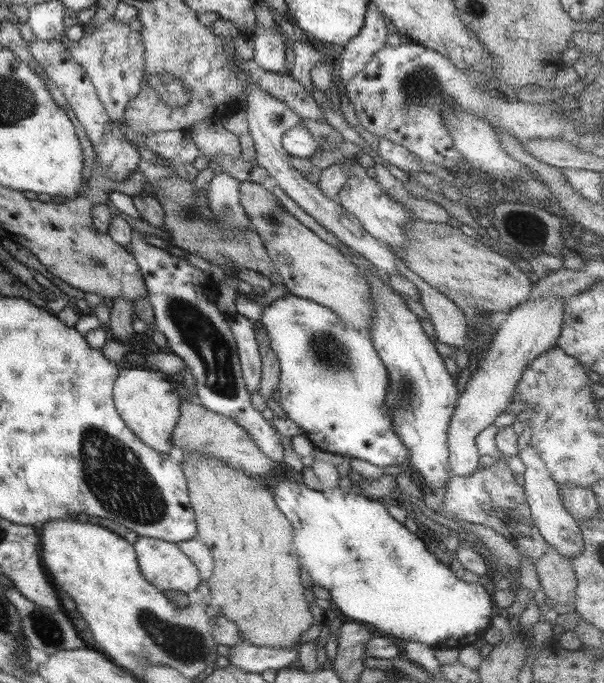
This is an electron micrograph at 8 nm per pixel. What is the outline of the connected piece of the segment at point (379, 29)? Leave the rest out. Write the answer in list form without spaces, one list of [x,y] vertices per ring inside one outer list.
[[[370,2],[359,35],[343,45],[345,50],[341,53],[341,60],[336,72],[342,88],[343,85],[349,83],[353,76],[367,68],[368,62],[372,60],[378,49],[388,45],[387,38],[388,22],[386,22],[386,17],[374,3]]]

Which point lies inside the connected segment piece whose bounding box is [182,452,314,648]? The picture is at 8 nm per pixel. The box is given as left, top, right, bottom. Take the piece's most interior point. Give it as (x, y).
(255, 580)

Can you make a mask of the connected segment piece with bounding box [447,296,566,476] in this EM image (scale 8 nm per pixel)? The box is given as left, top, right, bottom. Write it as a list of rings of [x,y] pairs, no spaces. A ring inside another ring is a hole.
[[[543,296],[538,300],[526,302],[506,312],[497,322],[496,334],[486,354],[477,361],[476,372],[468,380],[465,390],[459,394],[456,408],[452,413],[448,430],[447,445],[450,451],[449,466],[451,474],[470,476],[480,467],[480,453],[476,446],[476,437],[495,420],[506,407],[513,402],[516,385],[529,364],[547,350],[557,345],[562,332],[563,308],[566,298]]]

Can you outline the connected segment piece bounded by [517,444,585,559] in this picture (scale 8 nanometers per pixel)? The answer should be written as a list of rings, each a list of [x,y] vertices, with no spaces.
[[[530,444],[519,449],[517,457],[525,465],[523,489],[527,496],[533,524],[537,526],[547,544],[552,545],[562,556],[567,559],[579,556],[585,545],[580,525],[562,504],[559,486],[552,480],[551,472],[547,469],[543,458]]]

